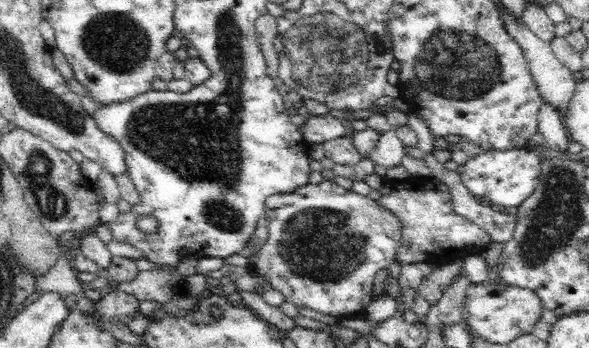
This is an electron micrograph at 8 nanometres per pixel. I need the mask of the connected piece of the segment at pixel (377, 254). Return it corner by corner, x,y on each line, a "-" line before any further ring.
328,179
303,185
290,193
270,195
263,218
269,234
251,264
252,270
262,275
272,289
280,291
285,301
338,319
362,317
372,301
370,293
376,273
391,267
401,244
401,221
392,212
369,196
358,195

